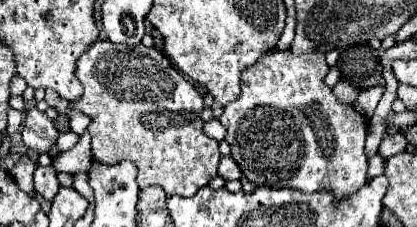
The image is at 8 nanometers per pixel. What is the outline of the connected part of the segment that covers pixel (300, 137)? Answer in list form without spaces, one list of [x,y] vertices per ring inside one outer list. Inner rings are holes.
[[[290,47],[260,57],[240,75],[242,93],[224,107],[220,123],[228,129],[230,155],[242,175],[256,187],[294,187],[304,193],[332,191],[336,197],[356,193],[368,181],[364,149],[368,119],[338,101],[324,83],[328,63],[322,51],[296,55]]]

